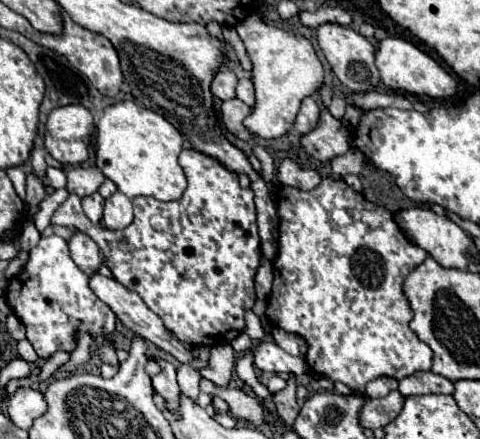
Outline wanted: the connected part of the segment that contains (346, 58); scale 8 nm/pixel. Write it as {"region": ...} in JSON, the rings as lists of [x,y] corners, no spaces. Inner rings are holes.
{"region":[[[323,23],[317,27],[317,43],[329,61],[333,73],[339,81],[351,91],[367,91],[379,83],[379,71],[375,67],[375,47],[353,29],[347,29],[339,23]]]}

